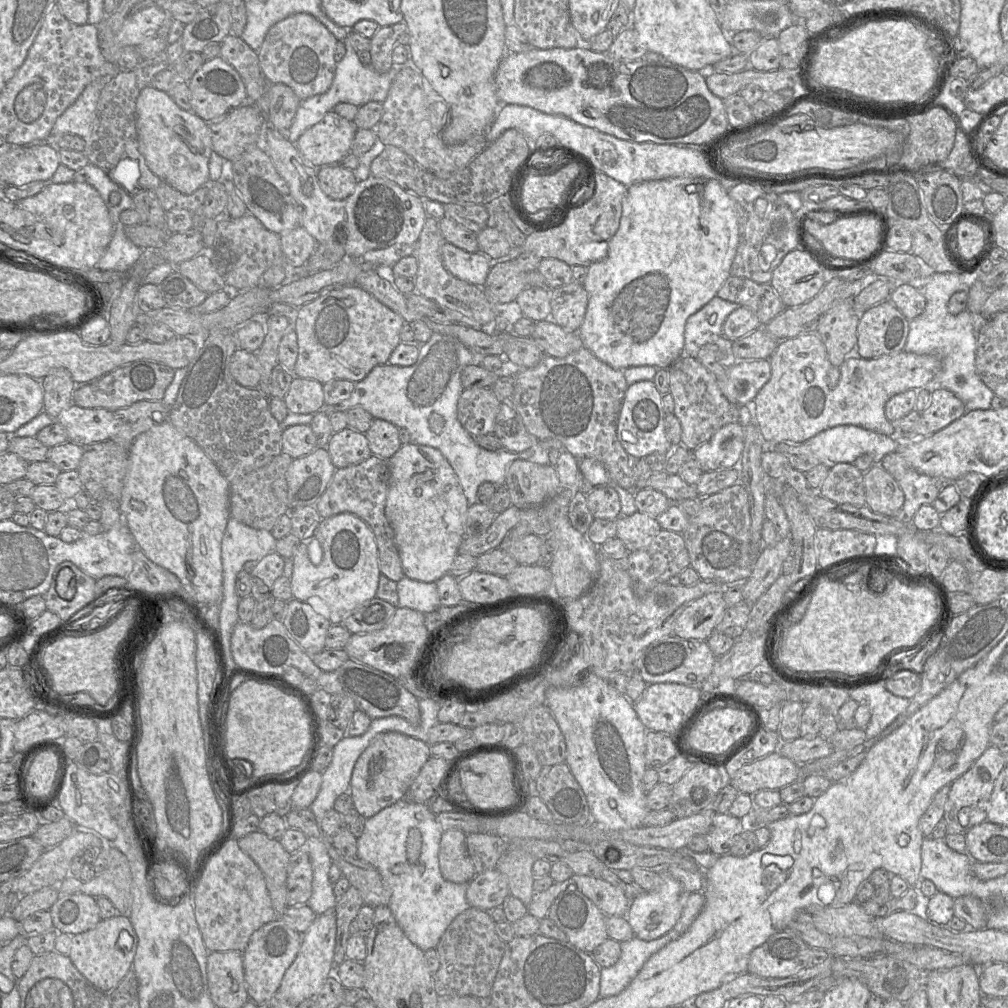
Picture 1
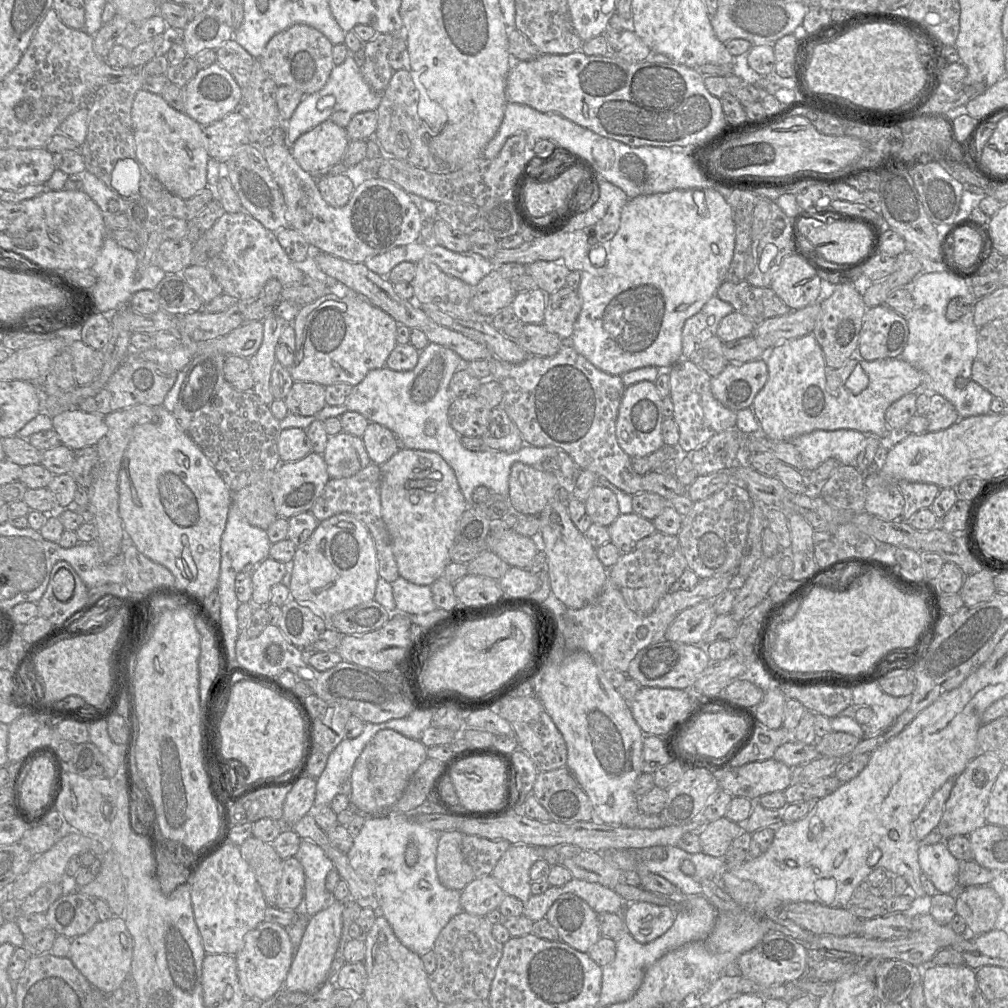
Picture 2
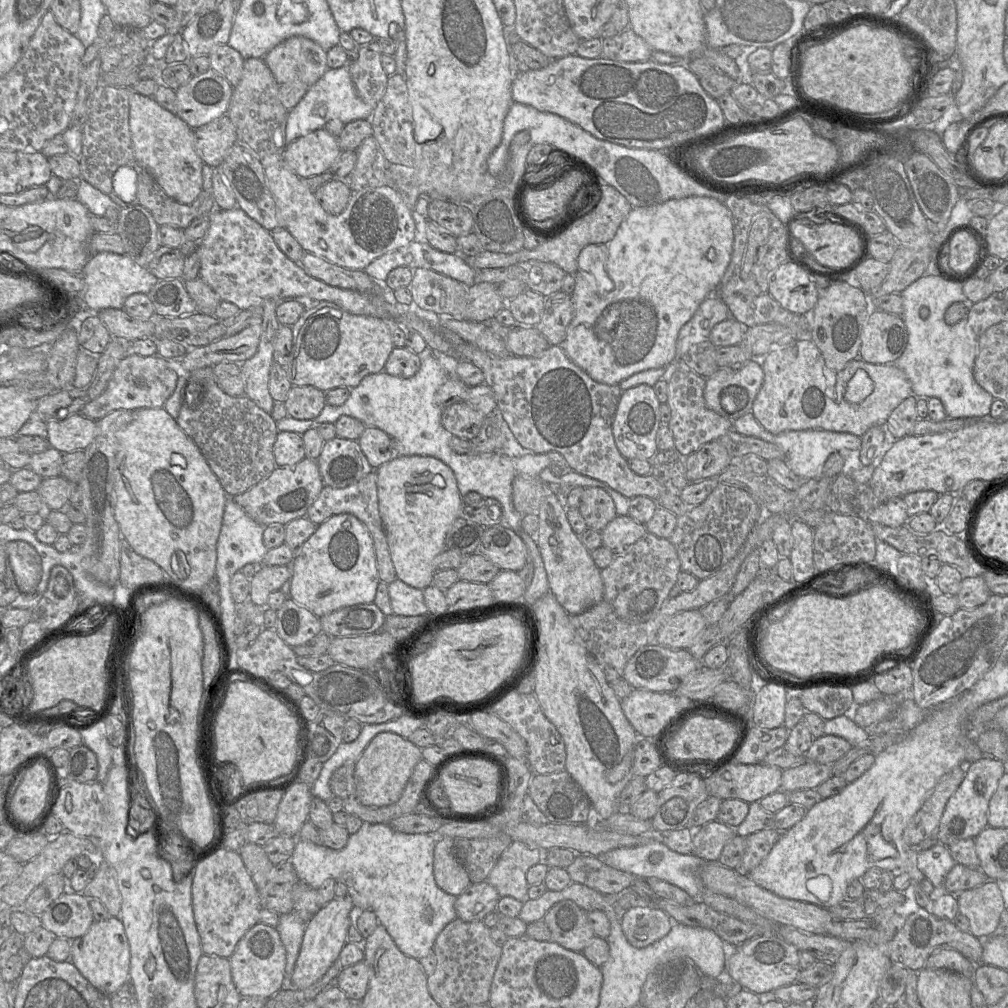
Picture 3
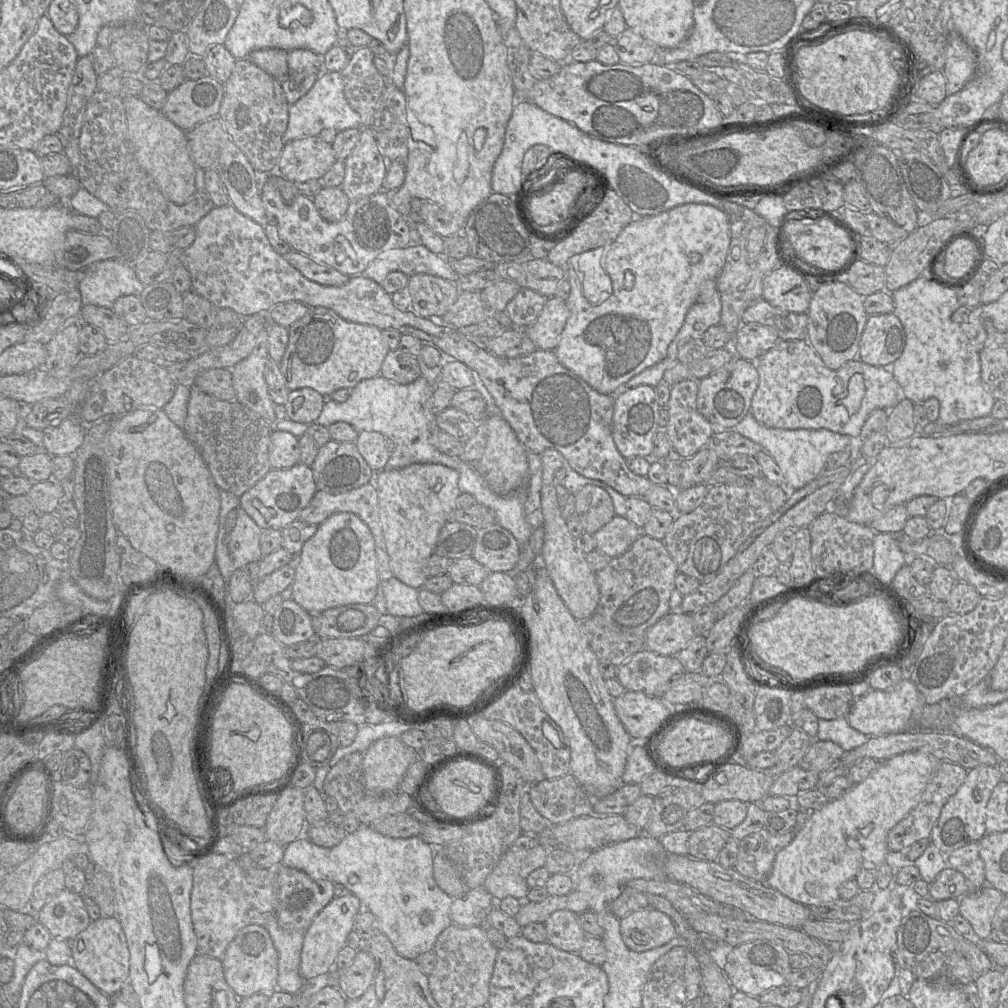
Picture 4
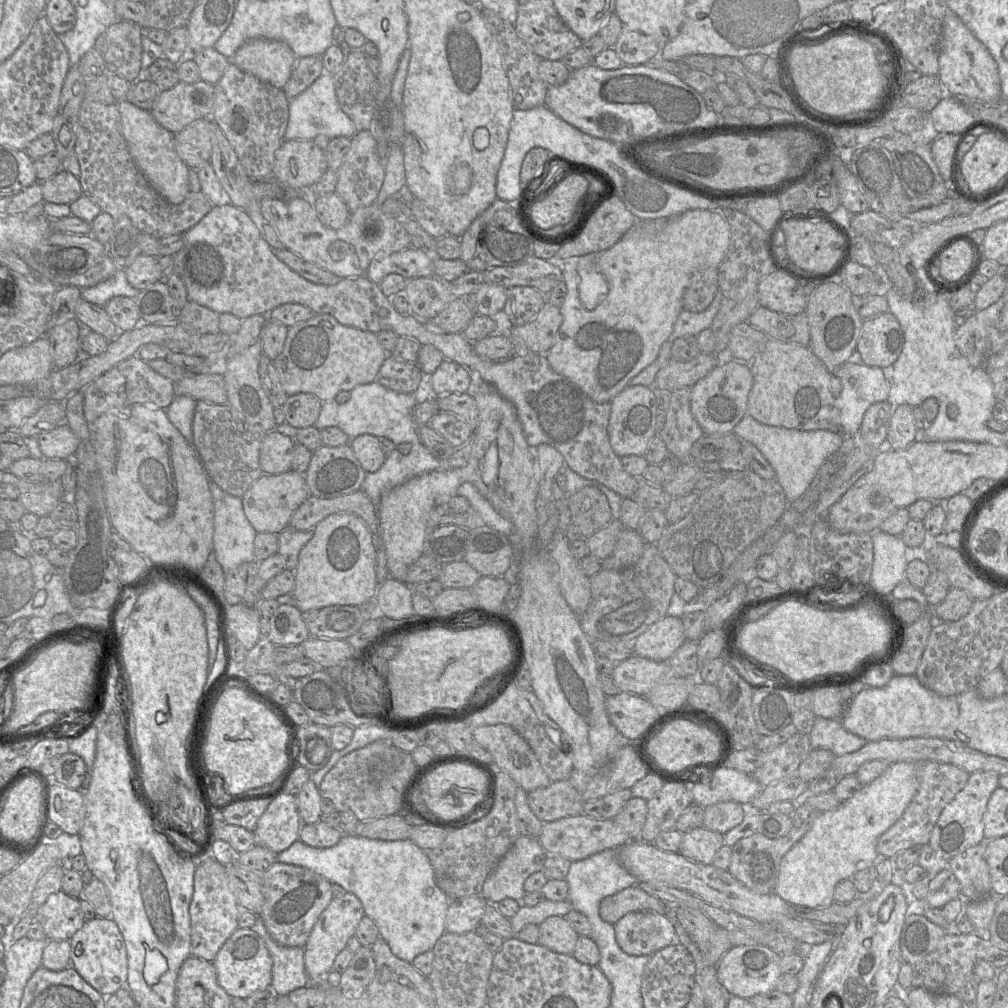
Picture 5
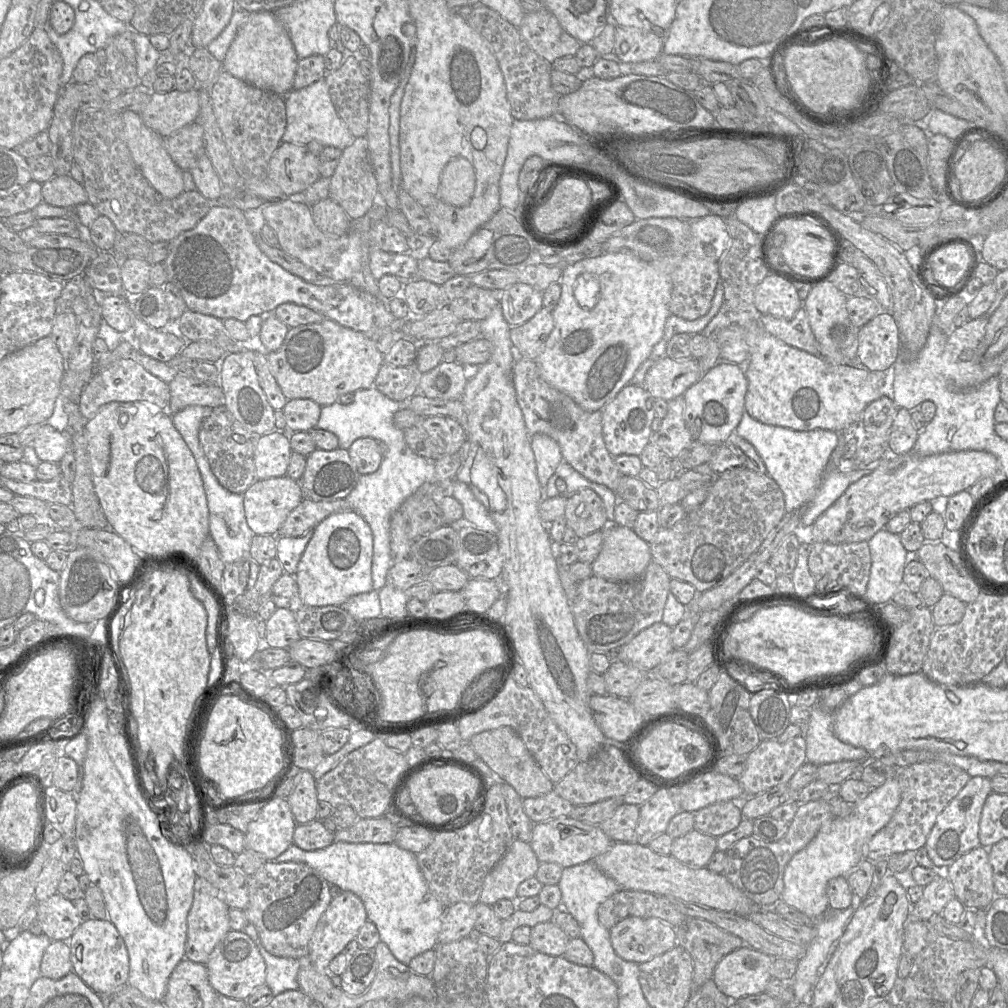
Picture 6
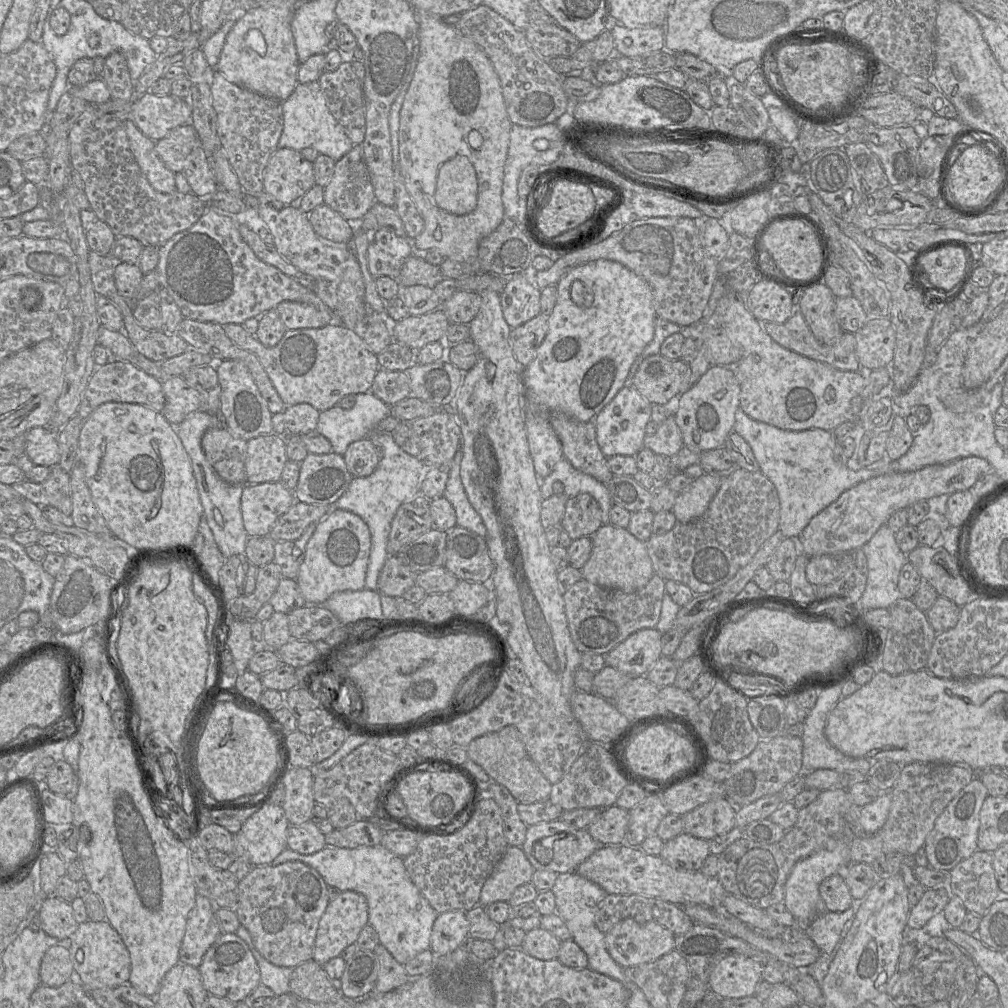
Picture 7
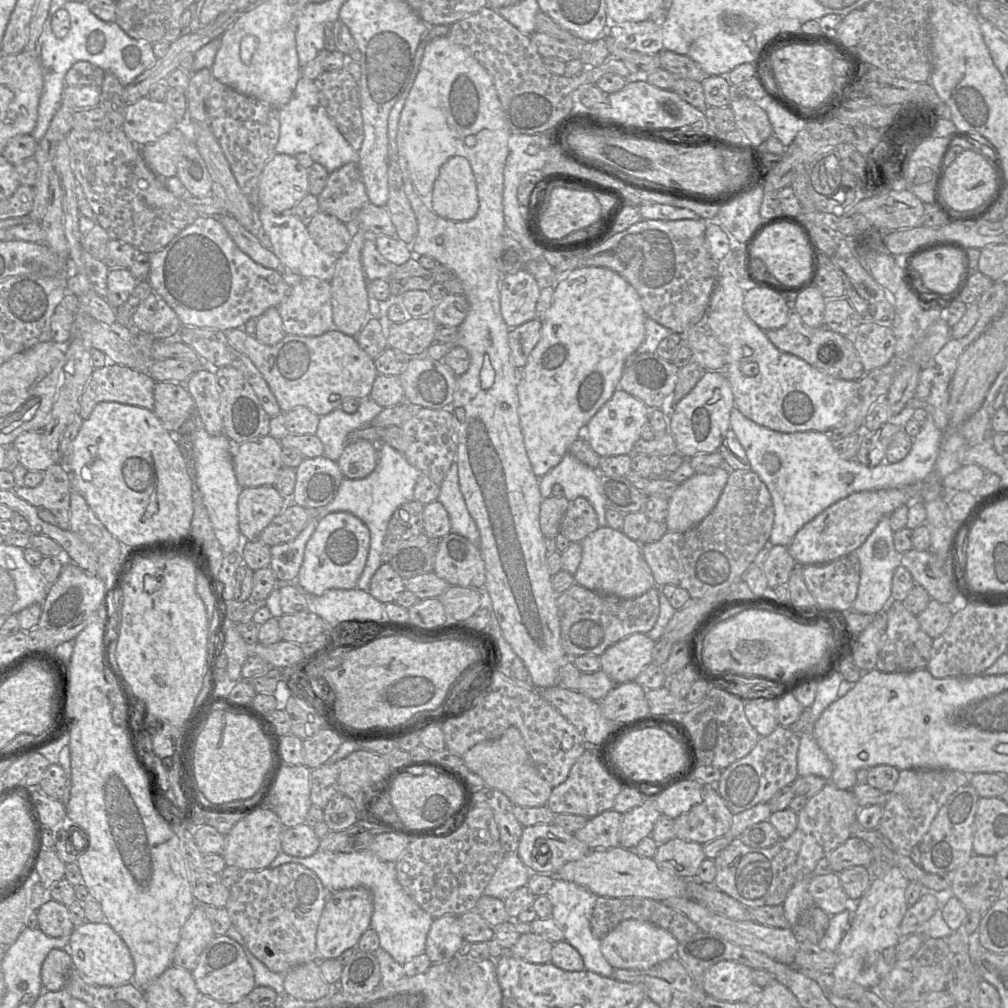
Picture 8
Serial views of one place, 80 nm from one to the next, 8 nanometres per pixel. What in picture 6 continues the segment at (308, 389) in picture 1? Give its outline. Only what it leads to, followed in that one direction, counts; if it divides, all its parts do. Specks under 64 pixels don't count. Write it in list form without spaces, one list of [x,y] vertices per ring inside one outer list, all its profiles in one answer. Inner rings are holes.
[[[299,398],[288,400],[282,409],[286,420],[286,428],[291,433],[311,431],[317,426],[321,407],[311,399]]]

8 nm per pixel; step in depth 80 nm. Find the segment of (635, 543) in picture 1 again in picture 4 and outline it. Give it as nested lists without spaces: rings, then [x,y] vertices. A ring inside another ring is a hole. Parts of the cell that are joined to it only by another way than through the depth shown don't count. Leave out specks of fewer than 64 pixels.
[[[616,516],[594,534],[598,551],[610,559],[625,554],[642,535],[642,529],[625,516]]]

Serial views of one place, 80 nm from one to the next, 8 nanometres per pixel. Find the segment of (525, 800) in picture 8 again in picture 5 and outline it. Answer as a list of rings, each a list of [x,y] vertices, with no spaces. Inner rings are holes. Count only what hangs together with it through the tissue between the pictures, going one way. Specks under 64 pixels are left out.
[[[506,724],[482,725],[472,728],[473,739],[492,756],[494,765],[508,774],[527,793],[547,787],[551,781],[525,739]]]

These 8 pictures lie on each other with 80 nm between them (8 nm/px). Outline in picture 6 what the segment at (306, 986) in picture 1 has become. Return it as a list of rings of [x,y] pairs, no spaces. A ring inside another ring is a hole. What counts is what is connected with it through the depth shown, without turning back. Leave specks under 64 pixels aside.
[[[350,891],[332,898],[328,908],[321,915],[309,942],[309,955],[306,962],[311,963],[318,971],[328,972],[330,962],[344,951],[346,945],[356,939],[360,928],[368,920],[362,900]]]

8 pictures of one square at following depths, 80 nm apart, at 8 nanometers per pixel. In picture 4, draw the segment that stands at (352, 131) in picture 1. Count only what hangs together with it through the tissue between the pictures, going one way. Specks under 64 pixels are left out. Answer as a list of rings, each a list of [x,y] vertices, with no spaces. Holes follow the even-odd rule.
[[[318,136],[296,139],[284,145],[273,174],[296,182],[318,180],[335,161],[332,145]]]

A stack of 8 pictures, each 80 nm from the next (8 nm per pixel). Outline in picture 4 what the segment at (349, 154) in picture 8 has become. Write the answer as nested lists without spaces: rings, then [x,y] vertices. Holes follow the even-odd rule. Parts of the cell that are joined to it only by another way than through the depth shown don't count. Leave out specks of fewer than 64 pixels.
[[[322,71],[312,88],[306,95],[301,97],[295,103],[289,105],[289,120],[286,132],[283,135],[283,142],[286,144],[296,139],[303,139],[312,136],[318,136],[324,129],[334,129],[337,132],[343,130],[361,127],[361,119],[347,102],[344,95],[344,83],[340,72]]]

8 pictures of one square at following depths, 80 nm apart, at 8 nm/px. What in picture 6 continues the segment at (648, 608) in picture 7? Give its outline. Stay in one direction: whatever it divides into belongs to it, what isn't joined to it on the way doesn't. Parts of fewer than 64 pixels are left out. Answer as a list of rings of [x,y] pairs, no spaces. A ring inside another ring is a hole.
[[[652,560],[645,572],[632,581],[612,582],[592,575],[578,583],[571,609],[576,629],[590,654],[613,655],[639,632],[662,622],[670,581],[671,577]]]

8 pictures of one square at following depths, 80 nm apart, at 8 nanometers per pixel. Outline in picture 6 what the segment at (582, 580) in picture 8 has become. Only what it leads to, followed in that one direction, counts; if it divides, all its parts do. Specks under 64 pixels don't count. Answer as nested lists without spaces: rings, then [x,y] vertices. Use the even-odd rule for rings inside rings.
[[[609,524],[604,530],[602,550],[591,564],[593,576],[612,582],[640,577],[652,561],[650,545],[631,528]]]

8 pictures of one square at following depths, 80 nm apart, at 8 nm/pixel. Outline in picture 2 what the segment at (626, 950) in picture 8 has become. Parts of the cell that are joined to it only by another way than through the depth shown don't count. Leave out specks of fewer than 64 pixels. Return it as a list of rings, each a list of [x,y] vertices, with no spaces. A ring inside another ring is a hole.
[[[649,902],[625,903],[621,915],[626,930],[640,943],[649,943],[672,927],[678,909]]]

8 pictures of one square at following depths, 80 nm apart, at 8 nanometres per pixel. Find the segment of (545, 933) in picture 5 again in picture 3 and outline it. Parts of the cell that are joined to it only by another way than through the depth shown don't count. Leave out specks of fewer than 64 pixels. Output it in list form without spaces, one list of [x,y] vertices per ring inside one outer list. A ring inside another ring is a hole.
[[[562,900],[553,905],[543,920],[552,934],[552,942],[562,947],[582,952],[585,946],[595,937],[587,913],[571,900]]]

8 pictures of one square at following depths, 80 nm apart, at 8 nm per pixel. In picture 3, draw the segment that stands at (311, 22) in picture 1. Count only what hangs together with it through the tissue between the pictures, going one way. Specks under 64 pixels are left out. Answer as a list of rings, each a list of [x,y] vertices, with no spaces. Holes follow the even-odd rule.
[[[293,36],[276,45],[264,61],[279,85],[301,81],[309,87],[327,71],[327,51],[313,40]]]

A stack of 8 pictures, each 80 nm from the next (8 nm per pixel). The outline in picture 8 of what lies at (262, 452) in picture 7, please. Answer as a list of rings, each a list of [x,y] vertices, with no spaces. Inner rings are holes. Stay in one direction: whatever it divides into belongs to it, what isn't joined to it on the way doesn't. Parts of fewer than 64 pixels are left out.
[[[270,435],[233,447],[233,468],[242,488],[274,485],[281,470],[283,447]]]

